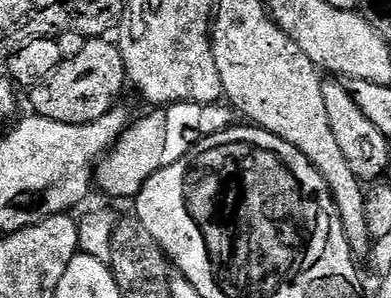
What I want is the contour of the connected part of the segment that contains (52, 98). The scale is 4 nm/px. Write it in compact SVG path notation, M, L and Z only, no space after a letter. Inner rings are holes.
M106 38L87 39L84 50L76 54L76 58L63 60L62 65L40 86L29 93L34 103L33 111L44 118L52 118L52 122L68 122L69 124L87 124L96 122L96 118L104 118L119 103L122 91L127 91L128 81L122 51L117 43Z

